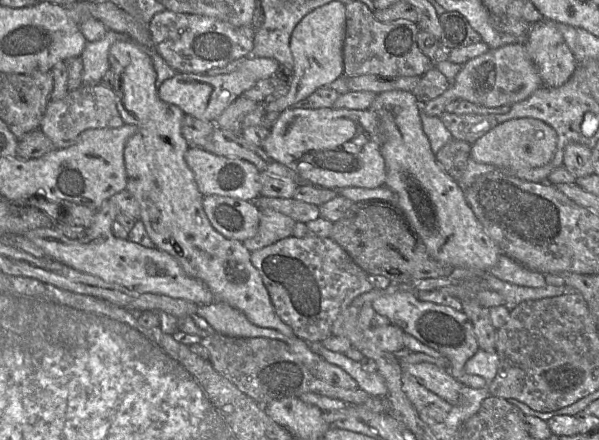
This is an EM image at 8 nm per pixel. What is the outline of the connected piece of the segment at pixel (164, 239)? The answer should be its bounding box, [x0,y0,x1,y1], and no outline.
[109,40,358,388]

